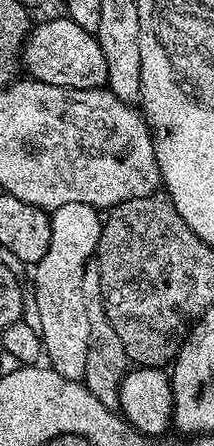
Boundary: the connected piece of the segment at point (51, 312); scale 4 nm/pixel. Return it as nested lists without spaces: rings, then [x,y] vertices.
[[[64,203],[50,213],[52,239],[44,259],[33,266],[34,305],[38,308],[37,328],[40,330],[45,360],[49,368],[73,381],[82,381],[84,363],[88,363],[88,311],[84,308],[84,271],[91,264],[102,234],[104,217],[88,203]]]

